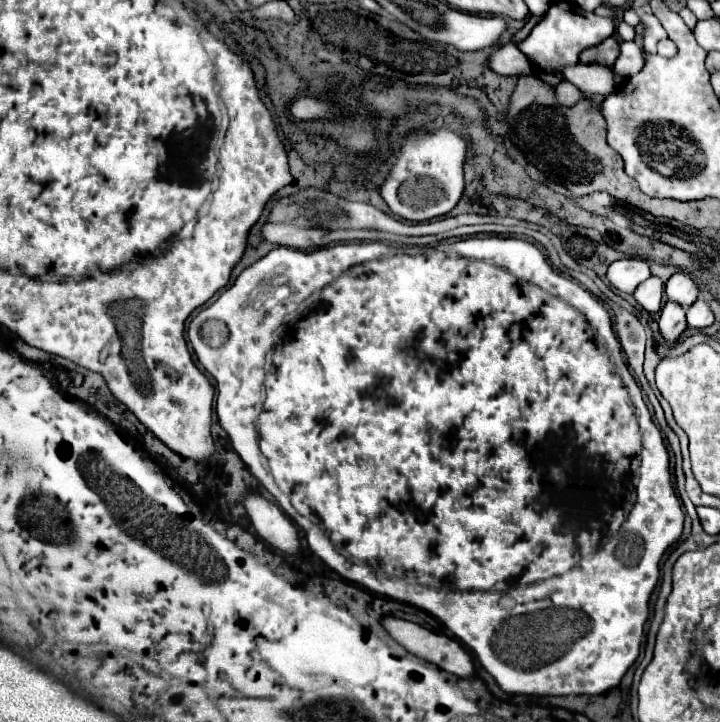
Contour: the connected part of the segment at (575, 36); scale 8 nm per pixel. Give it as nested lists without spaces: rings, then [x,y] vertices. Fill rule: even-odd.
[[[554,2],[546,12],[544,20],[536,24],[536,28],[518,42],[518,50],[542,72],[562,72],[566,66],[576,66],[580,60],[580,52],[600,44],[610,38],[614,32],[614,22],[608,18],[600,18],[594,12],[584,12],[574,2]]]

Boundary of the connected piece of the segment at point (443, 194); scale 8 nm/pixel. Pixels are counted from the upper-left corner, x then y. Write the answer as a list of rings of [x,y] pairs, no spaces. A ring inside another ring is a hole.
[[[448,128],[432,134],[410,134],[386,184],[380,188],[380,194],[386,200],[388,208],[408,222],[426,222],[448,214],[458,204],[464,190],[462,164],[466,158],[466,146],[468,142]]]

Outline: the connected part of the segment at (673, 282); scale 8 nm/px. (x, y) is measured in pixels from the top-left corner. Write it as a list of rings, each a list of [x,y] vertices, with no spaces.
[[[676,272],[666,282],[664,290],[668,300],[676,300],[676,304],[680,304],[682,308],[690,308],[692,302],[698,298],[698,286],[686,272]]]

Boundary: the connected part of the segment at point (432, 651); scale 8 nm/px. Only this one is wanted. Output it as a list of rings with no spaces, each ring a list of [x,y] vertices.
[[[394,616],[386,618],[382,624],[390,632],[390,636],[414,656],[426,662],[432,662],[438,668],[450,674],[456,674],[460,678],[470,678],[474,674],[470,656],[456,640],[444,634],[434,634],[418,624],[412,624]]]

